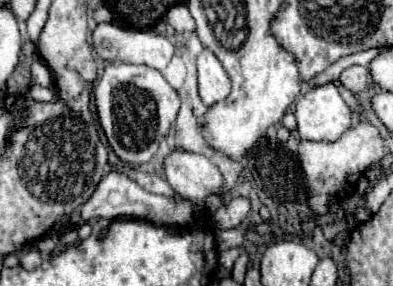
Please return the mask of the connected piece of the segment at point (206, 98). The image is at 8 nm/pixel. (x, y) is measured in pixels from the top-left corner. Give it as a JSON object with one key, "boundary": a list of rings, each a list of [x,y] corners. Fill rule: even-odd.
{"boundary":[[[203,49],[203,53],[197,57],[197,71],[199,71],[199,97],[209,107],[217,101],[223,101],[231,91],[231,81],[221,67],[219,59],[209,51]]]}

